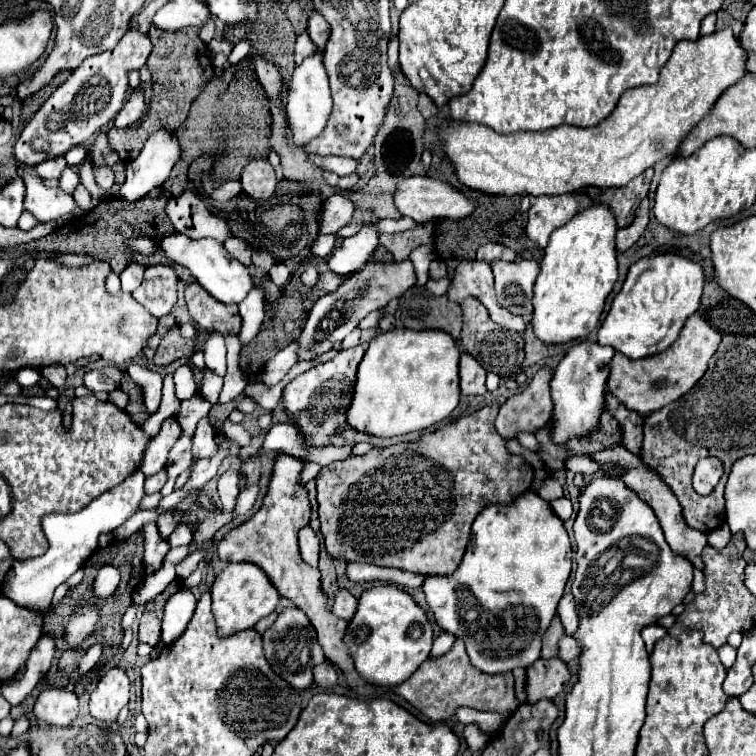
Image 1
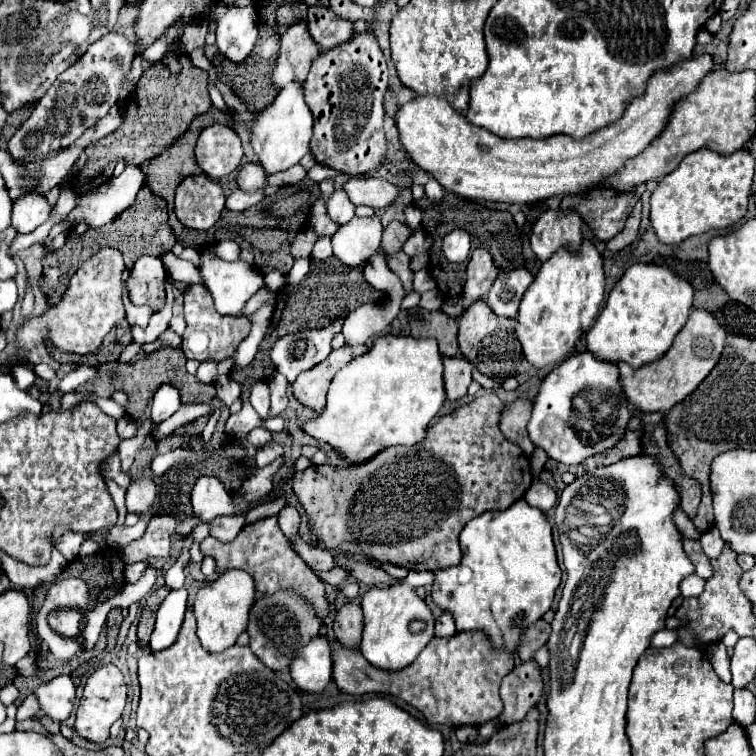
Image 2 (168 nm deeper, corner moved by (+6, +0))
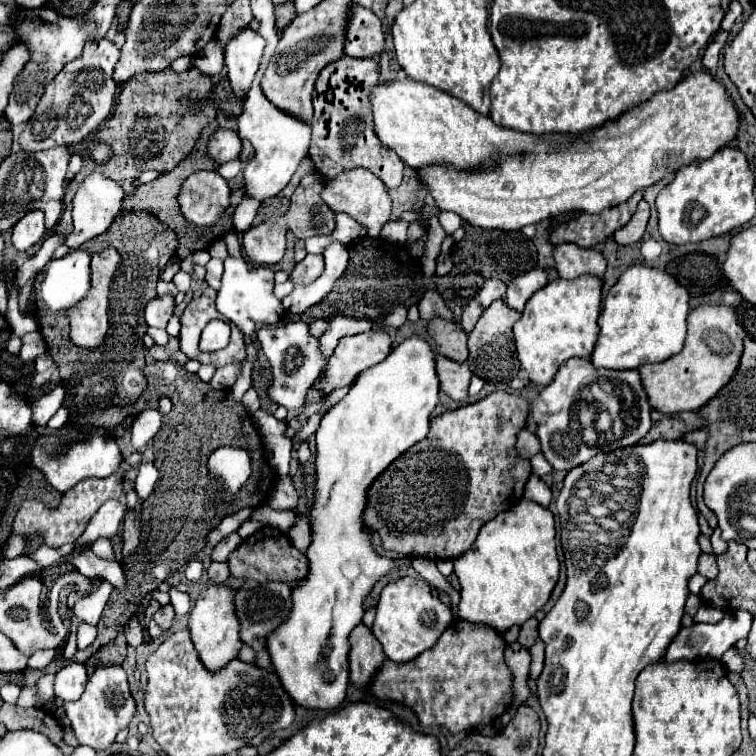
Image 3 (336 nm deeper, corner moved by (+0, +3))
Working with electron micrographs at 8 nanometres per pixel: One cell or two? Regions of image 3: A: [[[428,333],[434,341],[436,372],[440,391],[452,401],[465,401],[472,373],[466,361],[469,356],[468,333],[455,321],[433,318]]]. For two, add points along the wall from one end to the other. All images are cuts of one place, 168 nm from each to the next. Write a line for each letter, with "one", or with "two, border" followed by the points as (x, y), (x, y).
A: two, border (437, 354), (444, 355), (454, 361), (465, 362)

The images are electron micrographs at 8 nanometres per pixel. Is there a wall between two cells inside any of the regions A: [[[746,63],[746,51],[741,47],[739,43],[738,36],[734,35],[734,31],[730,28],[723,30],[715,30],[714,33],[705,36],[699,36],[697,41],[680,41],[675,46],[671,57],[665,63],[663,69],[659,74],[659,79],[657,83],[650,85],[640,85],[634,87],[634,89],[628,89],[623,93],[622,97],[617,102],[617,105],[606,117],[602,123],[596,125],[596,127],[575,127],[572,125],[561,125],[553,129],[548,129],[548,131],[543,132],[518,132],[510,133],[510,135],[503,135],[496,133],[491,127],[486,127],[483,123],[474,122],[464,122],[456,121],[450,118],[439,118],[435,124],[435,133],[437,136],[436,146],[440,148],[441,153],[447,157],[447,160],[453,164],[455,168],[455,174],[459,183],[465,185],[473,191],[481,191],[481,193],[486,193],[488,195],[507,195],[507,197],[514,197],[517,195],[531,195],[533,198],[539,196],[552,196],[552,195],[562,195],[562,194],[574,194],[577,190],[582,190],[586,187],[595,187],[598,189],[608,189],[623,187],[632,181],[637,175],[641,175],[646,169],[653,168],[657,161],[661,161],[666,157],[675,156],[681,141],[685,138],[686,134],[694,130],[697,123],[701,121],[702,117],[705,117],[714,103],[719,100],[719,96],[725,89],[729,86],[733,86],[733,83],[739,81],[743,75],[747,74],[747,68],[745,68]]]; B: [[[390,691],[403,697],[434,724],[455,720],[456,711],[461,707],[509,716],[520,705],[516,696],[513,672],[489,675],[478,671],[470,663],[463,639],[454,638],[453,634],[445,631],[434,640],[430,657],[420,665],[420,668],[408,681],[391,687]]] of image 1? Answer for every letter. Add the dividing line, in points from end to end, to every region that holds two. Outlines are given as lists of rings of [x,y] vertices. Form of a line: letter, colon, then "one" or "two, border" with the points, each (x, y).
A: one
B: two, border (456, 638), (442, 654), (430, 657)

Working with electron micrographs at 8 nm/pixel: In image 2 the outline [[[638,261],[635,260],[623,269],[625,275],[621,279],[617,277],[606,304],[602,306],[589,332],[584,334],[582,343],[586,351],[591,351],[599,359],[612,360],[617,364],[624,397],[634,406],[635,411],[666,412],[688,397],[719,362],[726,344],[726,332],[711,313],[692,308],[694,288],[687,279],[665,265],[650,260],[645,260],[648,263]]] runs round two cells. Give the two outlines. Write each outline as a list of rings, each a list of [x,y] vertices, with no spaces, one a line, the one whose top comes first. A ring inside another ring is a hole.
[[[635,260],[623,269],[622,273],[625,272],[625,275],[621,279],[620,276],[617,277],[616,285],[609,293],[606,304],[602,306],[598,319],[582,339],[585,350],[591,351],[599,359],[612,360],[615,364],[624,361],[633,368],[642,367],[667,353],[676,335],[687,323],[694,300],[694,288],[687,279],[683,279],[665,265],[650,260],[645,260],[648,263],[638,263],[638,261]]]
[[[692,308],[687,323],[660,359],[639,368],[633,368],[624,361],[617,363],[624,397],[638,413],[669,411],[702,383],[708,372],[712,371],[712,367],[719,362],[725,344],[725,329],[717,323],[713,315],[704,309]]]

